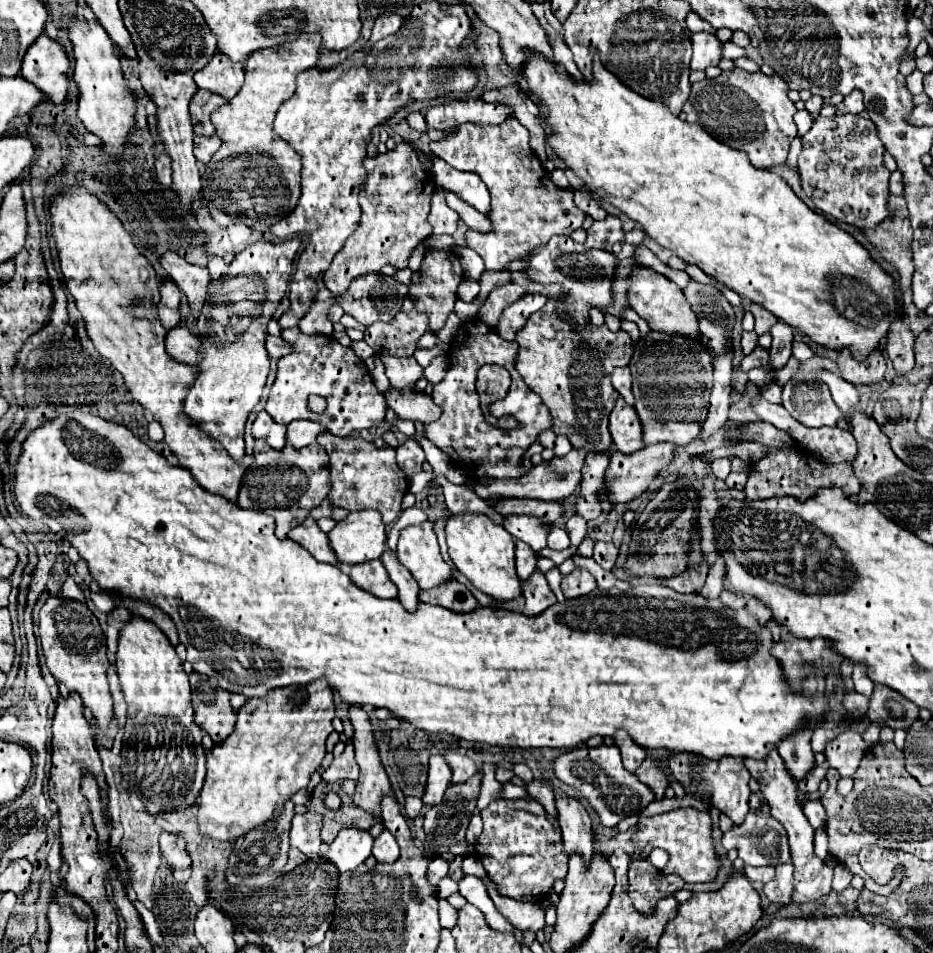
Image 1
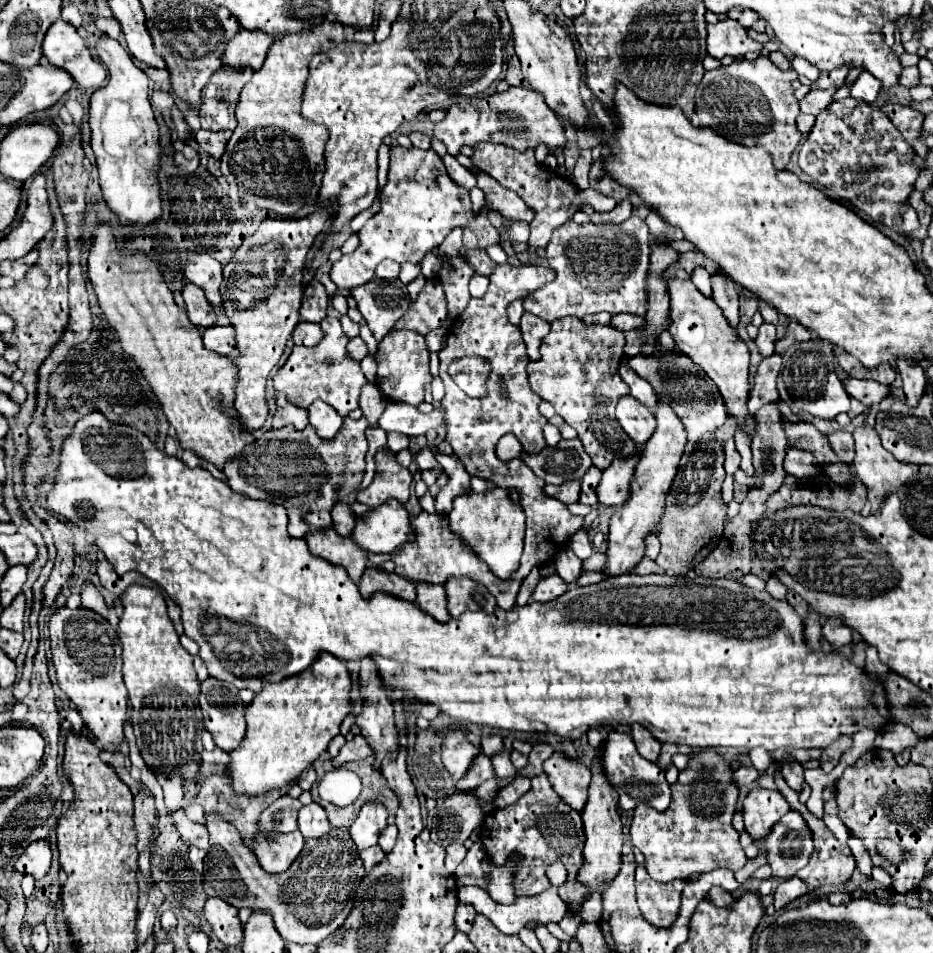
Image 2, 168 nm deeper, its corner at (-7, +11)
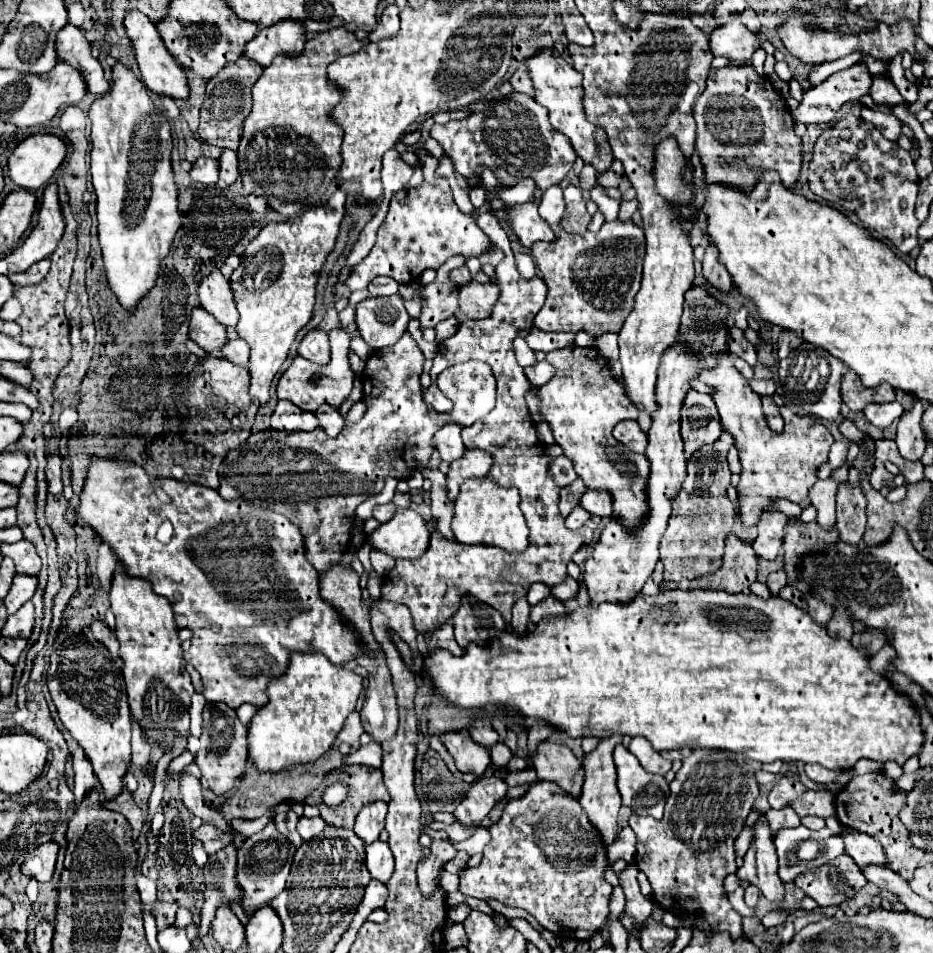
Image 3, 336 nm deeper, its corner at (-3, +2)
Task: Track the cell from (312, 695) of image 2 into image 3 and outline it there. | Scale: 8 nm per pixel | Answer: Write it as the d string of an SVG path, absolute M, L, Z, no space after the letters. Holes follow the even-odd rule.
M296 653L284 677L268 685L268 703L256 711L248 727L248 759L258 771L278 773L288 767L314 763L336 741L346 717L354 711L362 677L336 667L320 653Z

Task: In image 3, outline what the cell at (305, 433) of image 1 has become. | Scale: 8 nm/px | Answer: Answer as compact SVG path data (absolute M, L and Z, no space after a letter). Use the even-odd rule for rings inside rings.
M320 405L318 411L314 413L320 421L320 427L326 431L326 435L336 437L342 429L344 429L344 417L340 415L338 409L330 407L330 405Z

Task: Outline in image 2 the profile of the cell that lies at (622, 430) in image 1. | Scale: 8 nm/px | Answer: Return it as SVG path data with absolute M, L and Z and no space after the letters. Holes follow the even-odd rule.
M632 396L620 398L620 402L616 404L616 420L620 422L622 430L636 444L644 444L652 436L652 432L656 428L654 414Z

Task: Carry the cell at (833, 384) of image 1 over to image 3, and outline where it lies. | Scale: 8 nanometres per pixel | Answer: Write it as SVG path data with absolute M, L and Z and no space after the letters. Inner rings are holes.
M892 401L892 403L868 403L864 407L864 415L866 419L878 427L878 429L884 429L888 427L896 417L900 417L904 413L902 405L898 401Z

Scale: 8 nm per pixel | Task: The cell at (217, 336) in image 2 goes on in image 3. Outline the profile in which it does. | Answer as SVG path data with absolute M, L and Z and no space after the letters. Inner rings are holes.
M242 339L226 341L220 351L224 353L224 359L234 363L234 365L246 365L248 363L248 343L244 343Z

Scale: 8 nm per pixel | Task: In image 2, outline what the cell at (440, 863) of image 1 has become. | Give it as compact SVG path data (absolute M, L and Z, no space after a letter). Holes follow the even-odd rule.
M450 844L450 846L446 848L446 868L454 872L456 866L464 860L464 856L466 856L464 844Z

